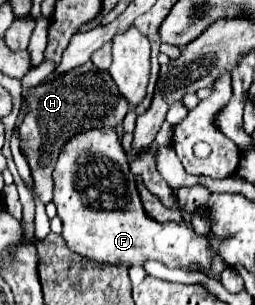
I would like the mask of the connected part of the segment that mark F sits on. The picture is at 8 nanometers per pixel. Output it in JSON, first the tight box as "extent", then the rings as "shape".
{"extent":[54,129,214,275],"shape":[[[92,129],[76,135],[64,145],[54,167],[54,203],[58,207],[58,217],[64,223],[62,237],[66,239],[70,251],[82,255],[84,259],[128,267],[144,267],[146,261],[160,261],[170,269],[204,275],[212,269],[214,249],[210,247],[208,237],[196,235],[188,223],[158,223],[146,215],[136,189],[136,177],[128,167],[128,157],[114,129]]]}

